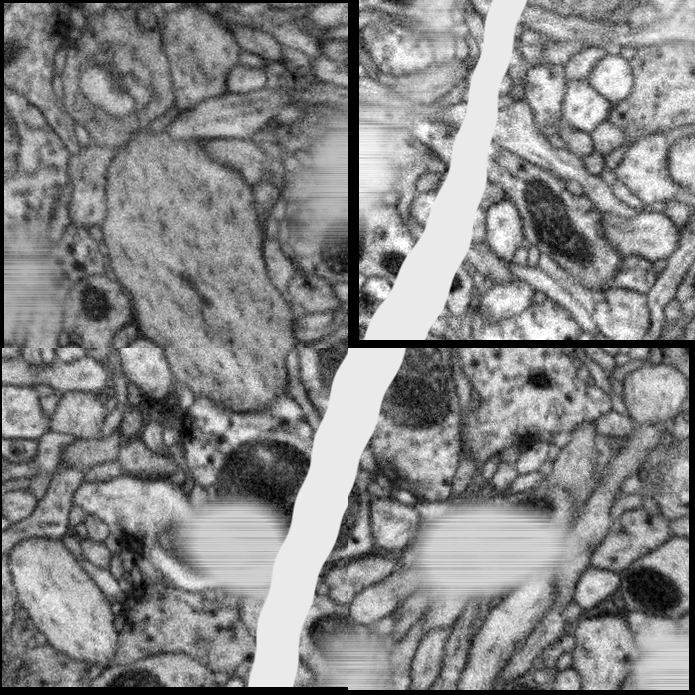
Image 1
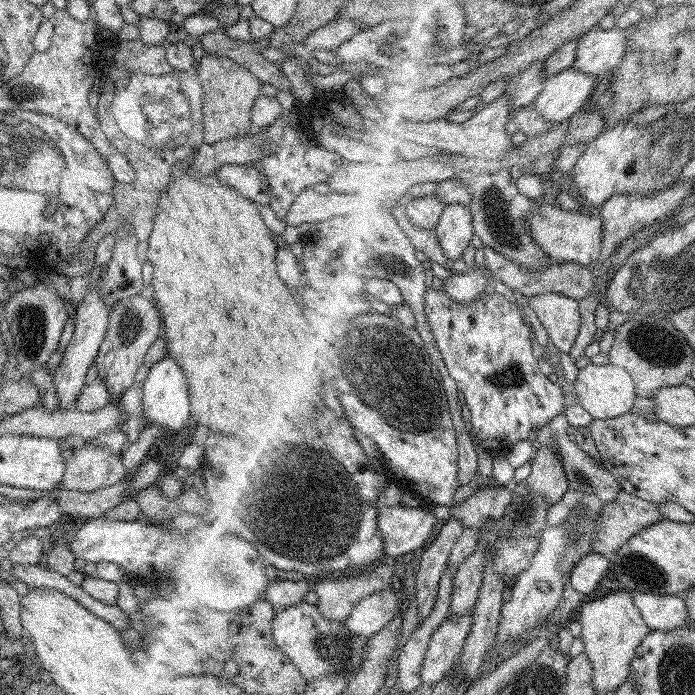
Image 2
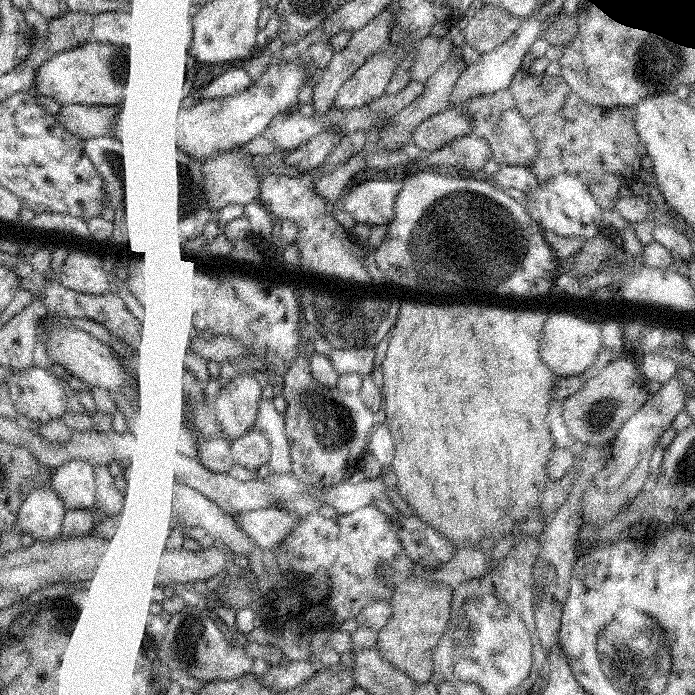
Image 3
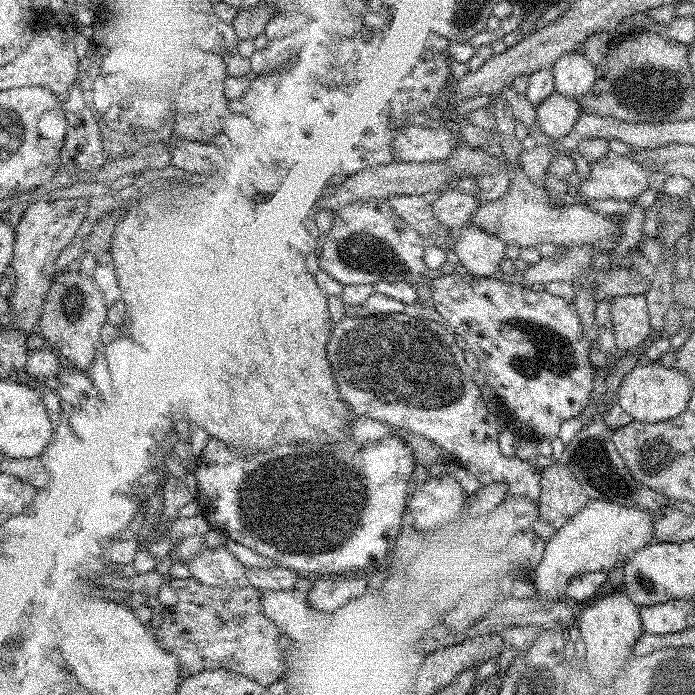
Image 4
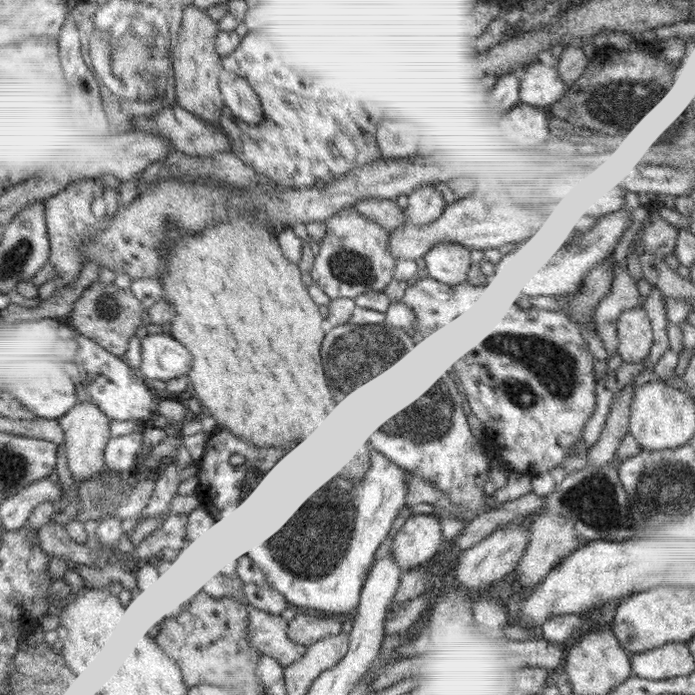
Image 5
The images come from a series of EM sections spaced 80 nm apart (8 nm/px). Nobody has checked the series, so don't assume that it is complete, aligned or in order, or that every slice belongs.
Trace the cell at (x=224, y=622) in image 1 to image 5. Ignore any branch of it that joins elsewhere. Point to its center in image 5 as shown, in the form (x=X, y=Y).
(x=209, y=643)

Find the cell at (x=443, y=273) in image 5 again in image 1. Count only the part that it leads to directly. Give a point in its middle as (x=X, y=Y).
(x=504, y=226)

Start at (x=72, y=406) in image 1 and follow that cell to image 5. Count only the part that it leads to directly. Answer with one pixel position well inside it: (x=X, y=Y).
(x=85, y=429)

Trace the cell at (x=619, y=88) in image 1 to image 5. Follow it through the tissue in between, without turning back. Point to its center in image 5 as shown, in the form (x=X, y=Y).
(x=540, y=85)

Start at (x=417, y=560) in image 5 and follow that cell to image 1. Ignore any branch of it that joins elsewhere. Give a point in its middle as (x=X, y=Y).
(x=395, y=526)

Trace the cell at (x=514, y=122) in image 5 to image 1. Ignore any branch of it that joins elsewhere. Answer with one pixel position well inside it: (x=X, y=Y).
(x=583, y=108)

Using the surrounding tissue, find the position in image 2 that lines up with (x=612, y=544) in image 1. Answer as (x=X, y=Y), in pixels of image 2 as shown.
(x=598, y=529)

